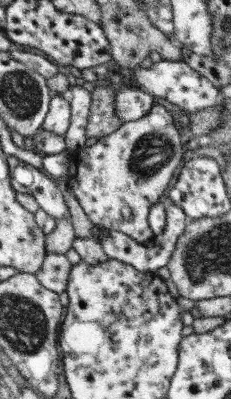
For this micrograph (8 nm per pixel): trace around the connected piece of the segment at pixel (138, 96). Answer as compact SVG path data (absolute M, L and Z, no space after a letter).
M120 88L116 93L115 114L124 123L141 119L154 107L153 96L138 88Z

